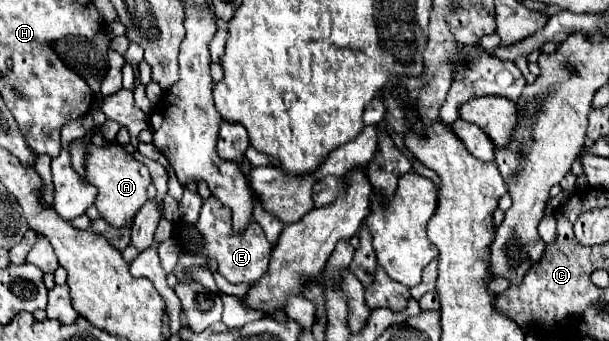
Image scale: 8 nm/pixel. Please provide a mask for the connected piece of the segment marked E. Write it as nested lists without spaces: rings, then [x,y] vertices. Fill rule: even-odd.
[[[209,196],[207,200],[203,200],[203,206],[201,206],[201,214],[199,214],[199,220],[193,224],[193,228],[203,236],[203,250],[201,252],[187,252],[183,250],[181,252],[181,258],[173,270],[173,274],[177,276],[179,282],[193,282],[193,278],[189,276],[189,272],[193,268],[207,268],[209,272],[219,272],[225,280],[229,280],[231,284],[241,284],[241,282],[257,282],[265,268],[269,266],[269,252],[271,252],[271,244],[267,242],[265,234],[263,234],[263,228],[251,220],[249,228],[243,230],[243,232],[235,232],[233,226],[231,226],[231,212],[229,208],[225,208],[217,196]],[[207,260],[215,260],[217,262],[217,270],[211,270],[209,268],[209,262]]]

